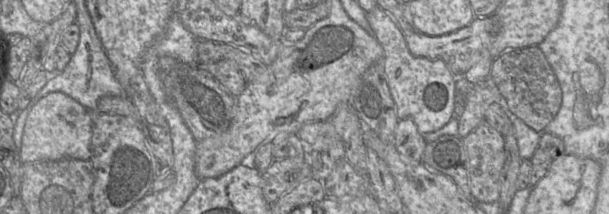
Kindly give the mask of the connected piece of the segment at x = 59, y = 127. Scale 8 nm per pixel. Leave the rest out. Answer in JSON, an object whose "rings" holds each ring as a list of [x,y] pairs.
{"rings":[[[50,92],[30,110],[18,155],[22,164],[62,159],[90,159],[94,114],[62,92]]]}

